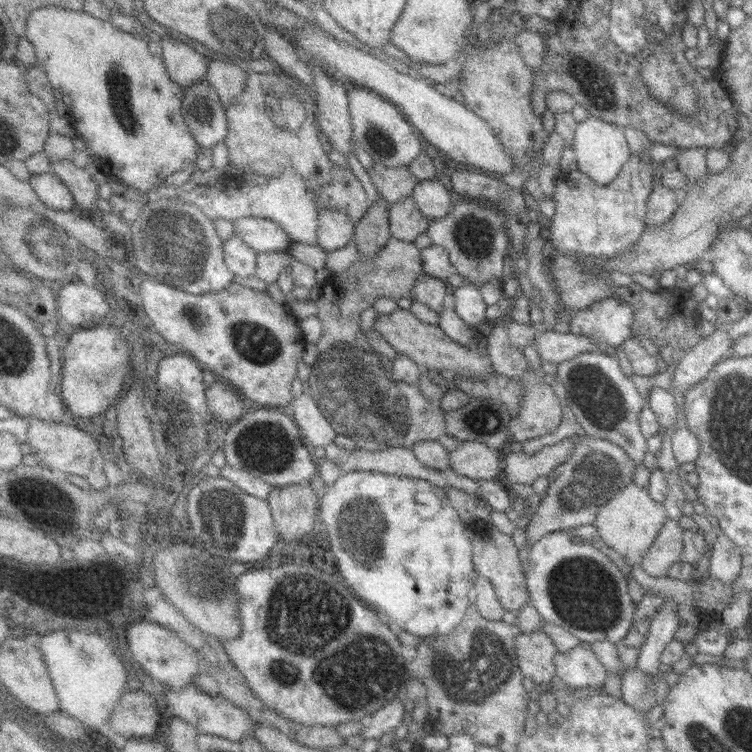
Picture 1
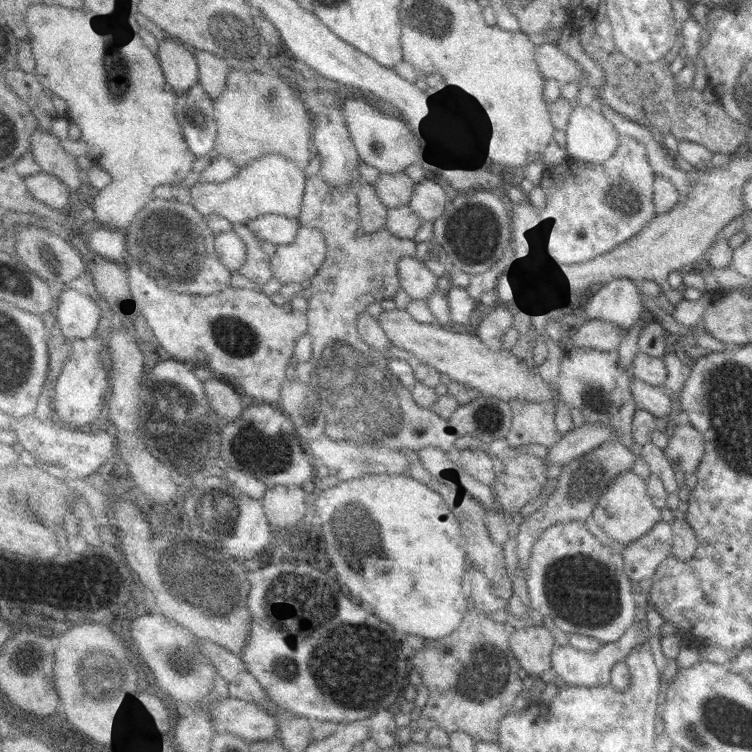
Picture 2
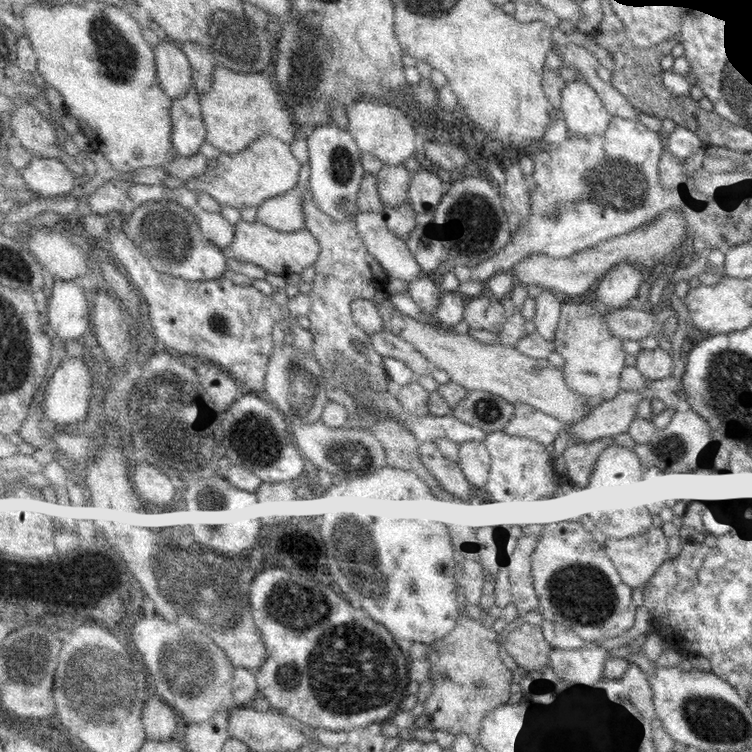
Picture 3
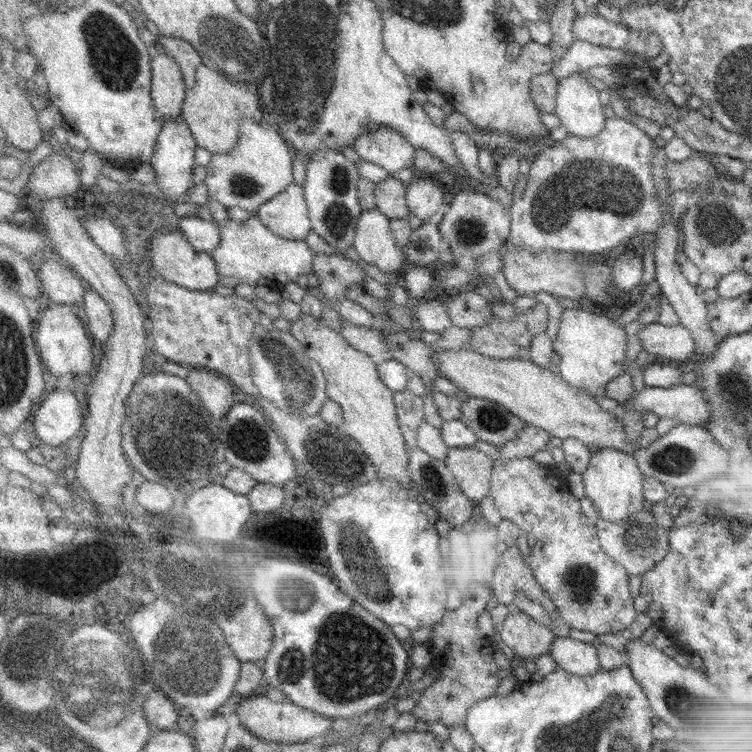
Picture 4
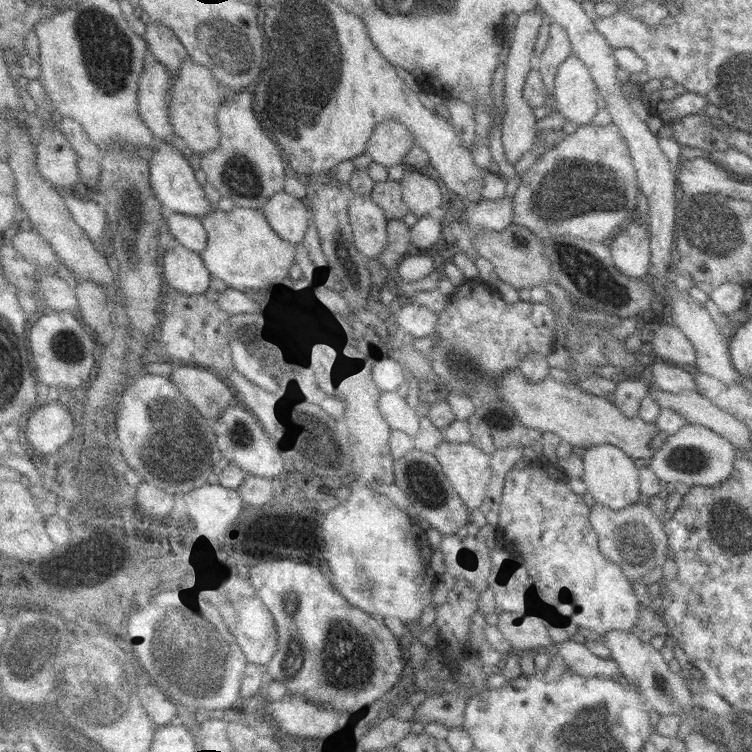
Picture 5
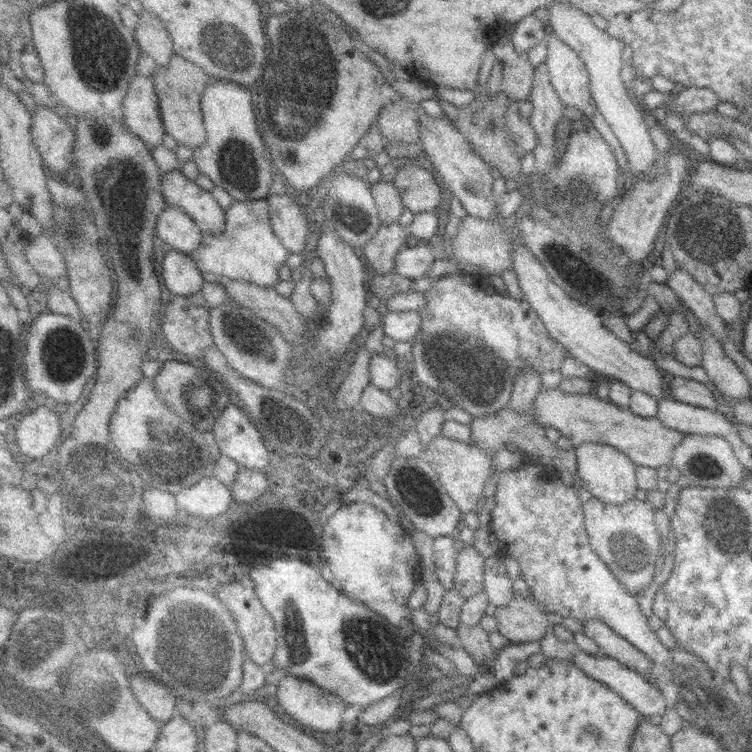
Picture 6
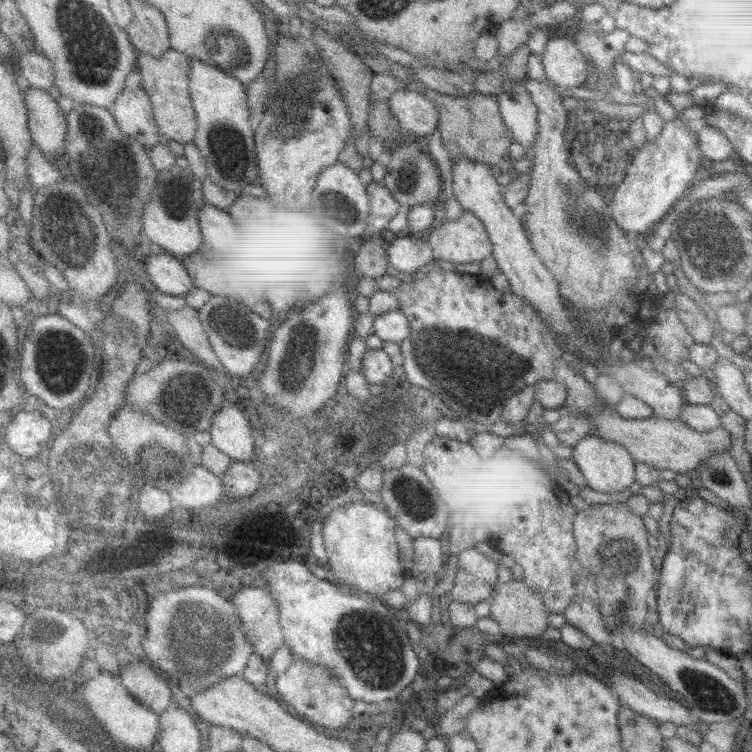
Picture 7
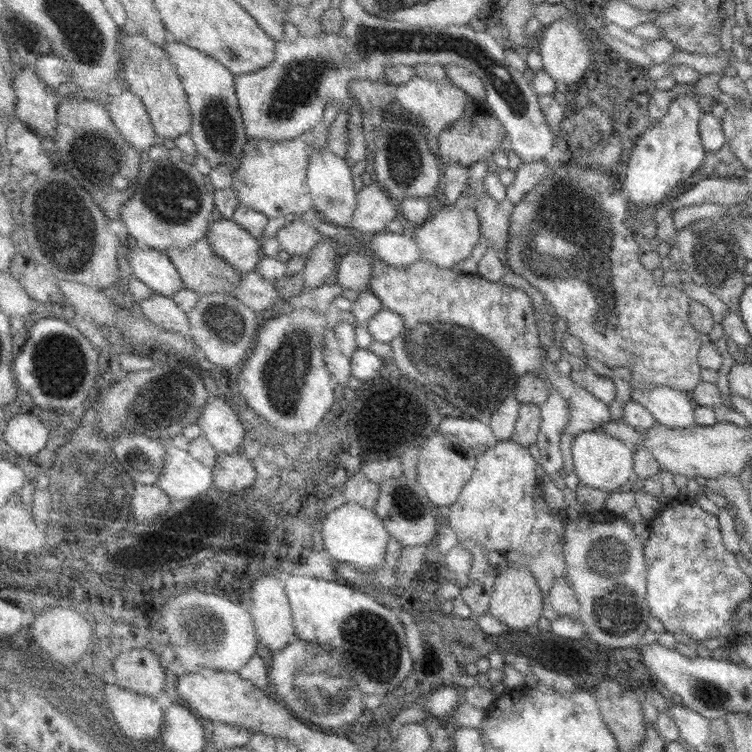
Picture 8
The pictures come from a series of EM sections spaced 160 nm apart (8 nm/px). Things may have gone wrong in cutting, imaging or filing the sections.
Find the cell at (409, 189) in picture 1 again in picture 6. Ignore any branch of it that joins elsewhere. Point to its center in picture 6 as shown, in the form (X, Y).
(389, 201)

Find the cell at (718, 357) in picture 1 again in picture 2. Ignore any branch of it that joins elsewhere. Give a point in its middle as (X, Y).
(737, 319)

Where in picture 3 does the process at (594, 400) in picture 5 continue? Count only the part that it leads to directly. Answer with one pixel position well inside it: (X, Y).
(520, 379)

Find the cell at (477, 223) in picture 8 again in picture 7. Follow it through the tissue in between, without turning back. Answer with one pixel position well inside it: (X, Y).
(466, 241)

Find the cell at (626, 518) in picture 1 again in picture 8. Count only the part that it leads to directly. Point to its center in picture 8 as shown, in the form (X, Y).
(600, 461)

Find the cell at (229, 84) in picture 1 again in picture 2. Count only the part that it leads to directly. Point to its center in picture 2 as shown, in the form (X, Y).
(214, 73)

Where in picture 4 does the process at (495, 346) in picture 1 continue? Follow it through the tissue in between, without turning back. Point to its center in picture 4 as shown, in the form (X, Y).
(469, 309)

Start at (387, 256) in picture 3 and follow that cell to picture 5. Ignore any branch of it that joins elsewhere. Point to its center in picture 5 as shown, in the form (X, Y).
(370, 226)

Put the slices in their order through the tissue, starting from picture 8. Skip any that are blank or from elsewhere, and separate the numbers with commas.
8, 7, 6, 5, 4, 3, 2, 1

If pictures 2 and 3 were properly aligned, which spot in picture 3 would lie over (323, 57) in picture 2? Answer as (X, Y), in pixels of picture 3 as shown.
(323, 48)

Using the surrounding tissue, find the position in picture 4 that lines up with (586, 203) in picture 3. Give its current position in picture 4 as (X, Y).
(586, 211)

